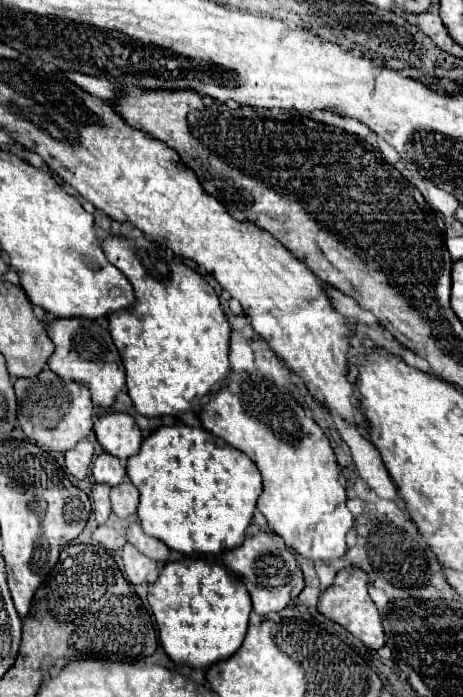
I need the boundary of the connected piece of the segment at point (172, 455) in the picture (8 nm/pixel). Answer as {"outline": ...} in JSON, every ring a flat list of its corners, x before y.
{"outline":[[176,423,172,427,160,427,156,433,152,433,150,437,144,439,142,447,140,447,140,453,130,457,128,459,128,477,130,481,136,485,136,489,140,491,140,505,138,505,138,517,140,517,140,523,142,523,142,529,146,535,152,535,156,539,160,539,164,545,168,545,168,549,172,551,178,551,182,555,218,555,218,553,224,553,224,551,232,551,236,547,240,547,246,539,246,529,248,525,252,523,252,517,254,517,254,509,256,509,256,501,262,493,262,479,260,479,260,473,256,469,256,465,244,455,240,453,238,449,230,449,230,445,226,441,218,441,214,439,206,429,200,429,200,427,188,427,184,423]]}

